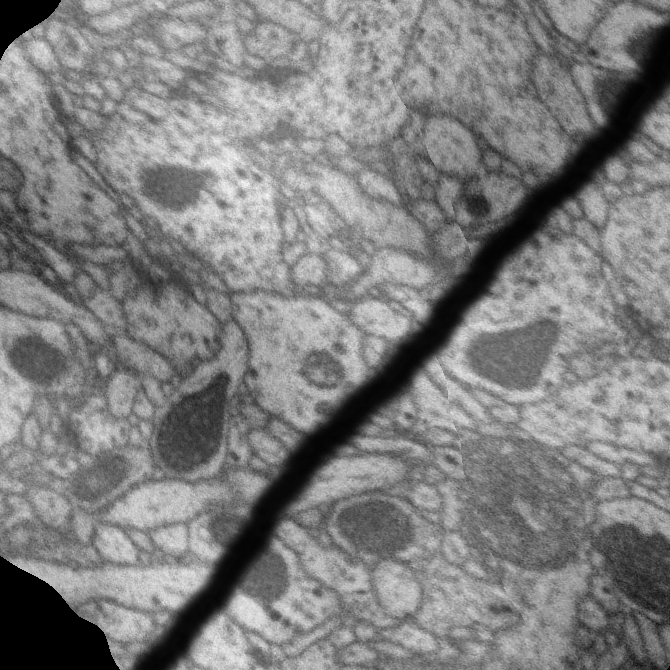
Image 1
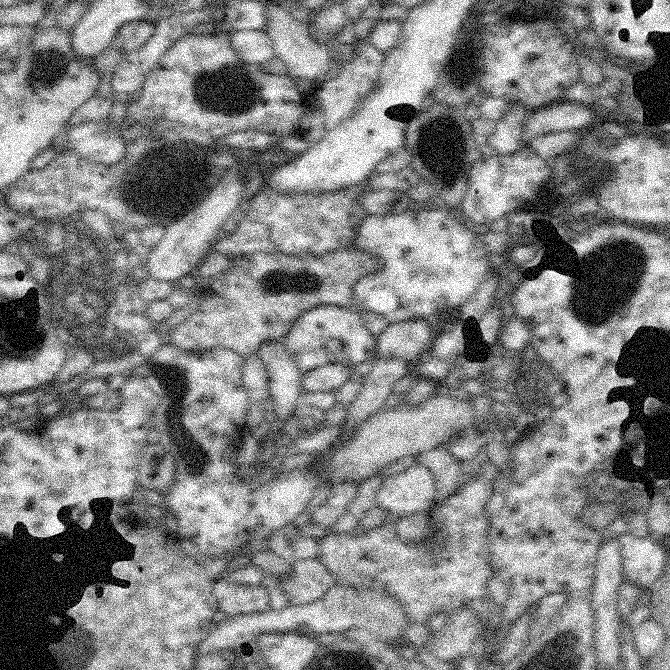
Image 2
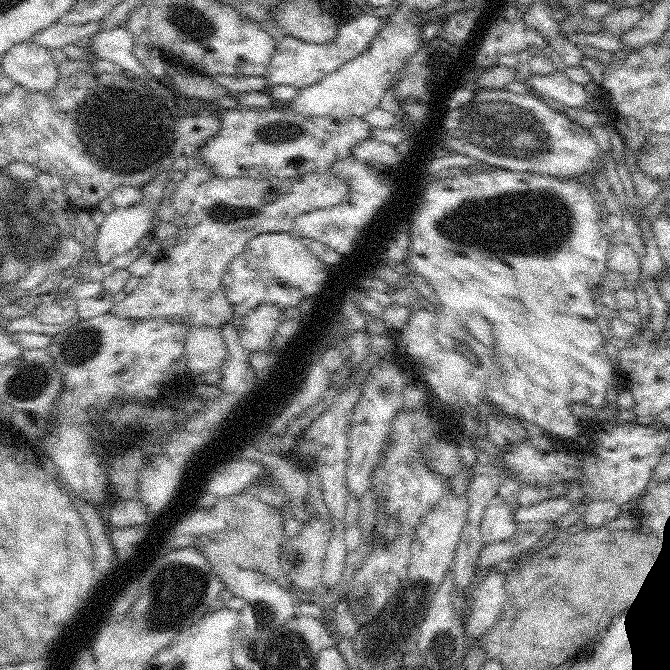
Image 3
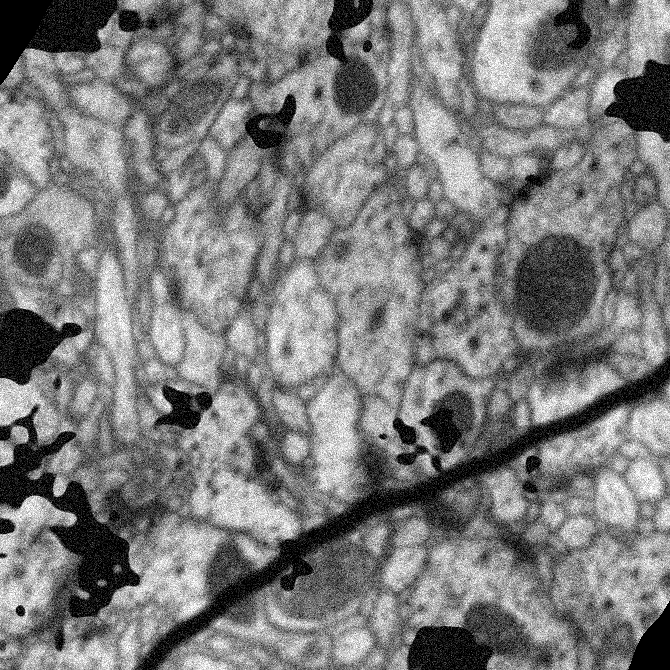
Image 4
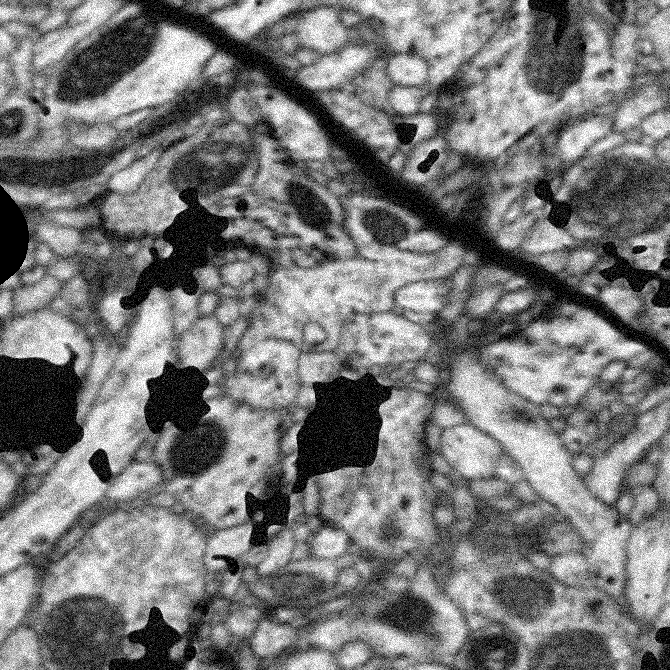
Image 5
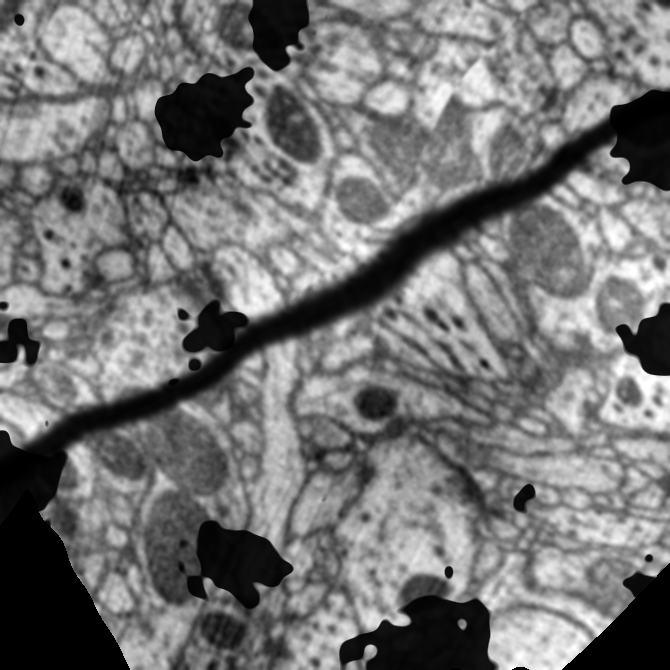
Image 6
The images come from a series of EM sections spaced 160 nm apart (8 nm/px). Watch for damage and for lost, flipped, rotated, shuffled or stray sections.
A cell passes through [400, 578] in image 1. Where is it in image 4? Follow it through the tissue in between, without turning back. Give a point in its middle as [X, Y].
[646, 227]

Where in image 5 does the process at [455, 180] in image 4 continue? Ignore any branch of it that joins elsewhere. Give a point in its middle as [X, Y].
[20, 533]

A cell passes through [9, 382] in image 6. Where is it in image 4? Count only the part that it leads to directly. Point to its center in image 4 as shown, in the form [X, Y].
[233, 123]

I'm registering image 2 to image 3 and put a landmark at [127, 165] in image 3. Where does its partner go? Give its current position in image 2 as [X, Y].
[165, 210]

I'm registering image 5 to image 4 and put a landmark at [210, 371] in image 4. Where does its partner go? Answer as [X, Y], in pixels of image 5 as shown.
[461, 400]

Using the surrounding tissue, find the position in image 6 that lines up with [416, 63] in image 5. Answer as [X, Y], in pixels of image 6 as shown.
[602, 43]

